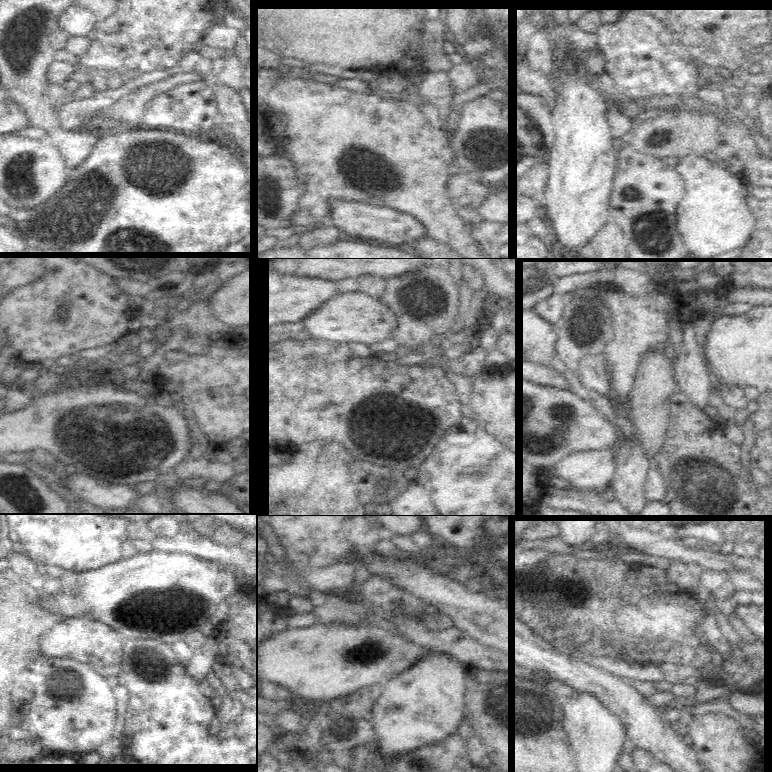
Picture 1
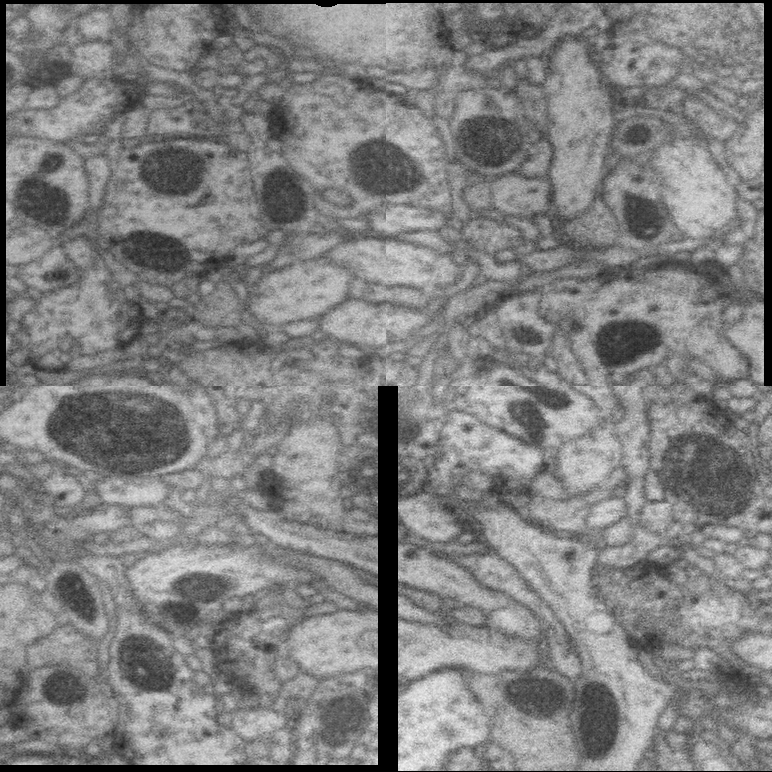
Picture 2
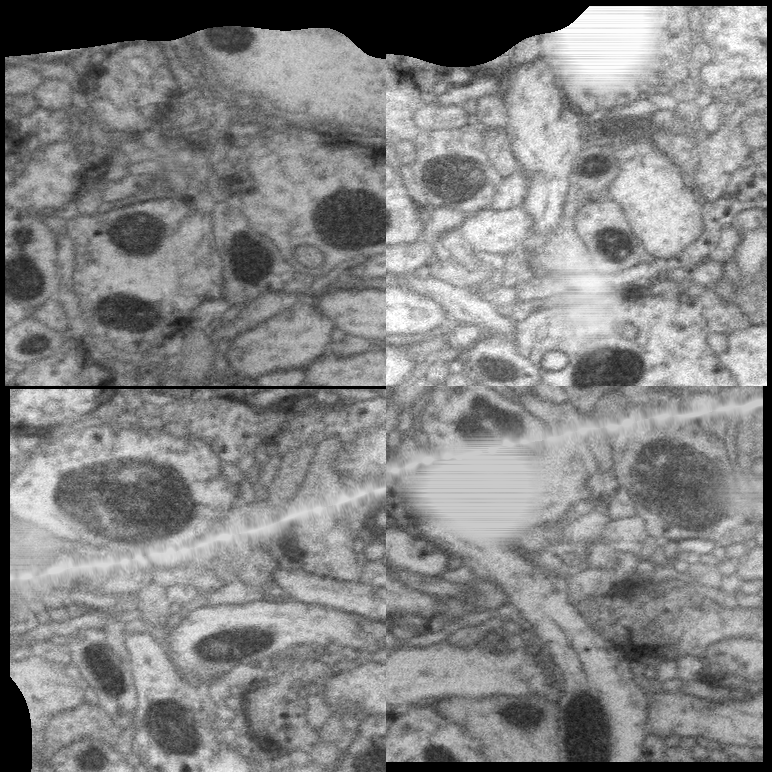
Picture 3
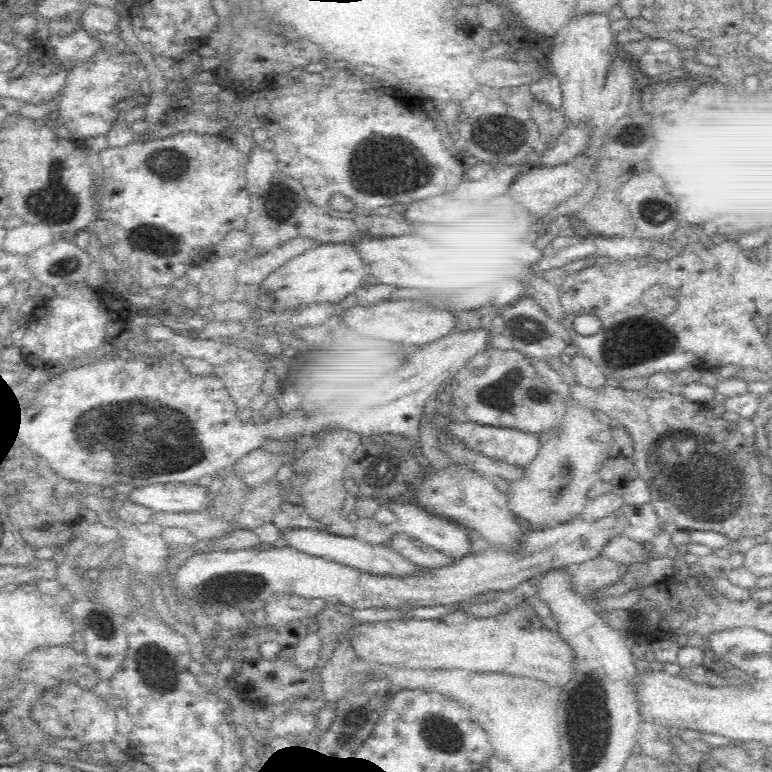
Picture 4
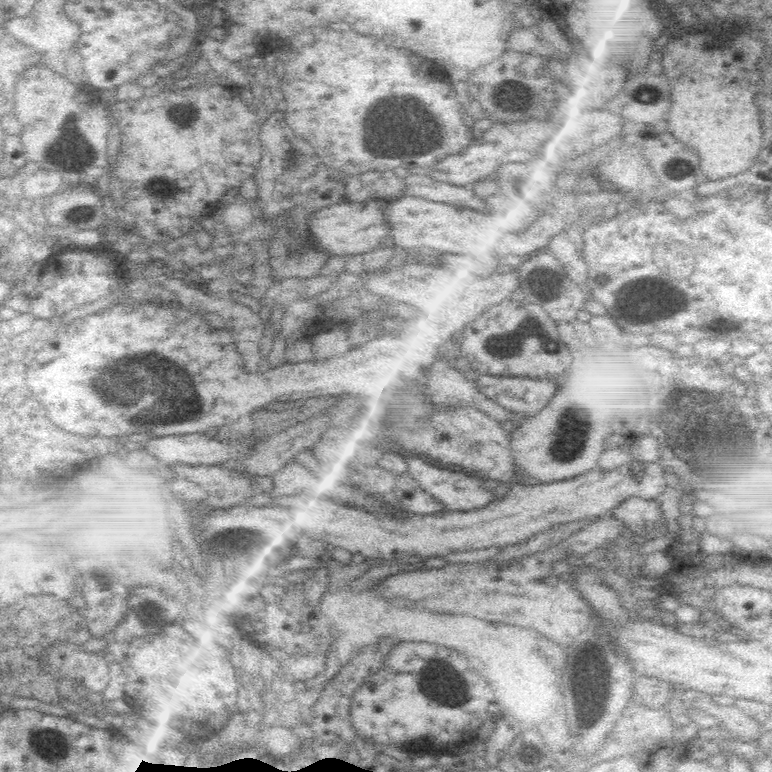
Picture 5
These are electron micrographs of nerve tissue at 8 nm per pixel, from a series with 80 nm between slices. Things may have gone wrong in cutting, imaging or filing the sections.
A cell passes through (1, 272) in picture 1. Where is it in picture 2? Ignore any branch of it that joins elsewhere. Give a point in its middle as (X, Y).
(55, 271)

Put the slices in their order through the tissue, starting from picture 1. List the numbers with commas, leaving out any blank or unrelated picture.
1, 2, 3, 4, 5

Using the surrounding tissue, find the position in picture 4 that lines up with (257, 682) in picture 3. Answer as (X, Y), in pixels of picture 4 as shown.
(242, 630)

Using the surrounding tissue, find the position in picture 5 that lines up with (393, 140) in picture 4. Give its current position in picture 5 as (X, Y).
(406, 101)

